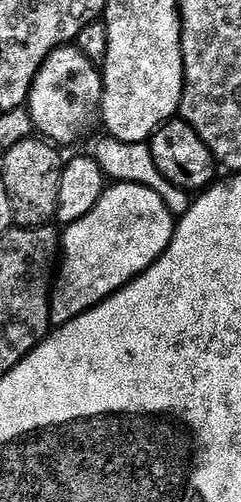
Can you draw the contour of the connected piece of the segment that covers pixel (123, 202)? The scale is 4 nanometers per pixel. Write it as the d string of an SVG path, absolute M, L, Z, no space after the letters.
M132 183L108 186L93 210L62 232L61 270L51 292L52 324L55 327L64 327L69 321L90 311L153 266L167 252L167 246L175 235L177 219L171 215L174 215L172 208L167 207L160 195L147 187Z

